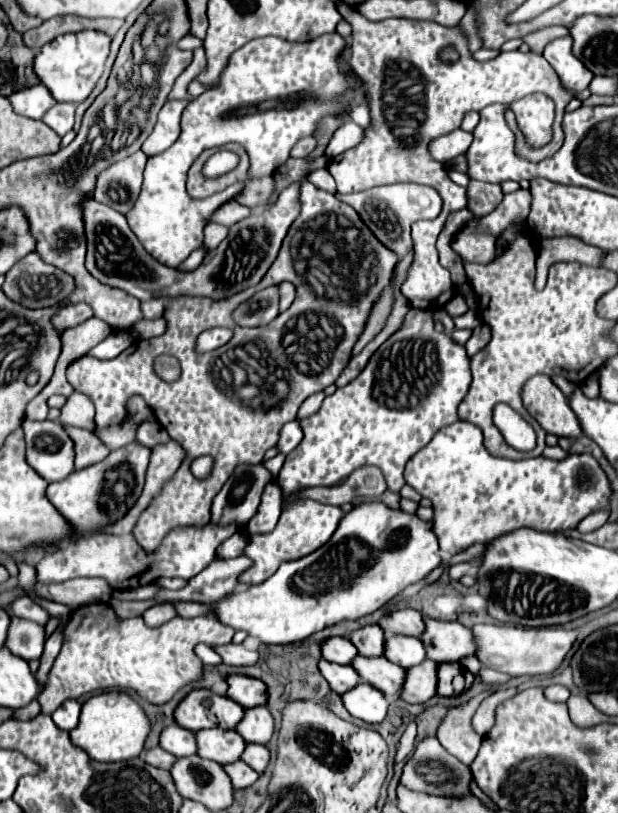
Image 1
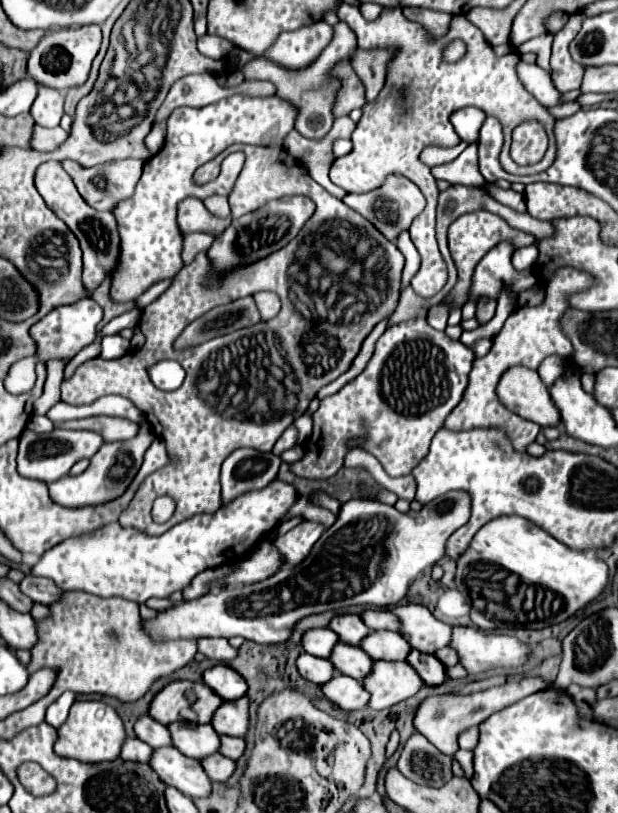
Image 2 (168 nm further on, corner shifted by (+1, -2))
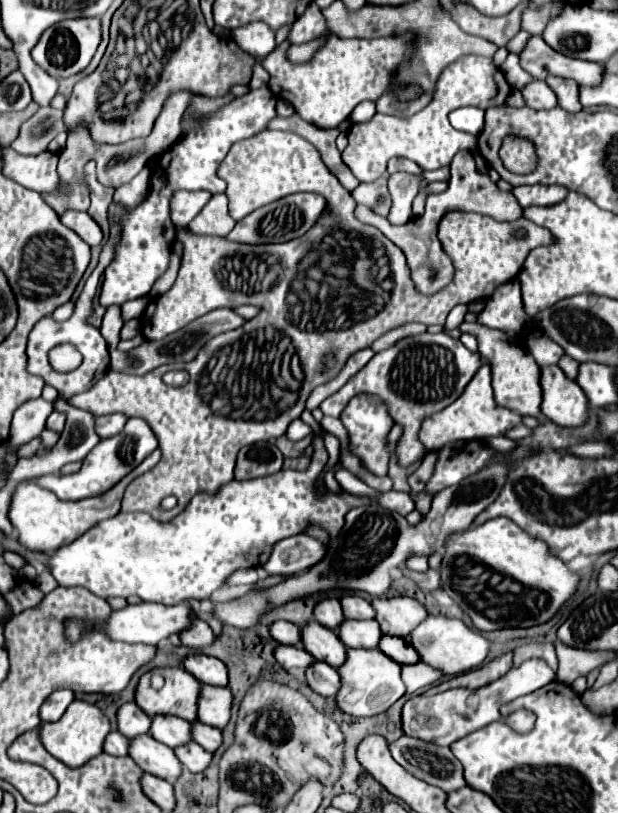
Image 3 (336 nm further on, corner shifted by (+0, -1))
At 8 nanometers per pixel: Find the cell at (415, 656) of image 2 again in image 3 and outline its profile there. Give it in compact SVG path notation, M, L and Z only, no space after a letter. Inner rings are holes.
M390 636L382 638L380 650L392 660L396 660L398 664L418 664L420 662L420 654L402 638L390 638Z

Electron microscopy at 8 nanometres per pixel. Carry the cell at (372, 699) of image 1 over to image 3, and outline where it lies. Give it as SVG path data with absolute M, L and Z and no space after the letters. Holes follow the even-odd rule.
M316 662L314 666L310 666L310 670L306 670L306 680L316 694L328 698L334 698L334 694L338 694L342 686L338 670L328 666L326 662Z

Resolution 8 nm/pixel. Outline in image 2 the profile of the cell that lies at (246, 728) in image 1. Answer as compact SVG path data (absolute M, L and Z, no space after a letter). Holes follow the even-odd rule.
M233 699L223 701L221 707L213 713L213 729L221 735L243 737L249 725L249 699Z

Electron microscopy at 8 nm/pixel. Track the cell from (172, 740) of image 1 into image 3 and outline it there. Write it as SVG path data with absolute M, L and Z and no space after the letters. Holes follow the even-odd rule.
M134 702L120 706L118 710L118 732L126 734L126 738L136 738L142 734L148 734L152 726L152 718L146 716L144 710L140 710Z

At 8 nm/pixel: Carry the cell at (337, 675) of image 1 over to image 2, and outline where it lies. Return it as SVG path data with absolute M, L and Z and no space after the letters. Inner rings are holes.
M301 653L297 657L297 671L303 679L323 685L325 681L329 681L333 677L333 665L329 659L317 659L309 653Z

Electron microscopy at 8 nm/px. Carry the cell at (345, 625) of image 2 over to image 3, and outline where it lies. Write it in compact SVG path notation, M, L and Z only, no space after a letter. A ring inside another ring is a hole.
M322 600L322 602L314 608L314 618L316 618L322 626L326 626L326 628L330 628L330 630L334 630L334 632L338 632L338 628L340 628L342 622L346 620L346 618L344 618L344 612L342 612L342 606L340 606L338 600Z

